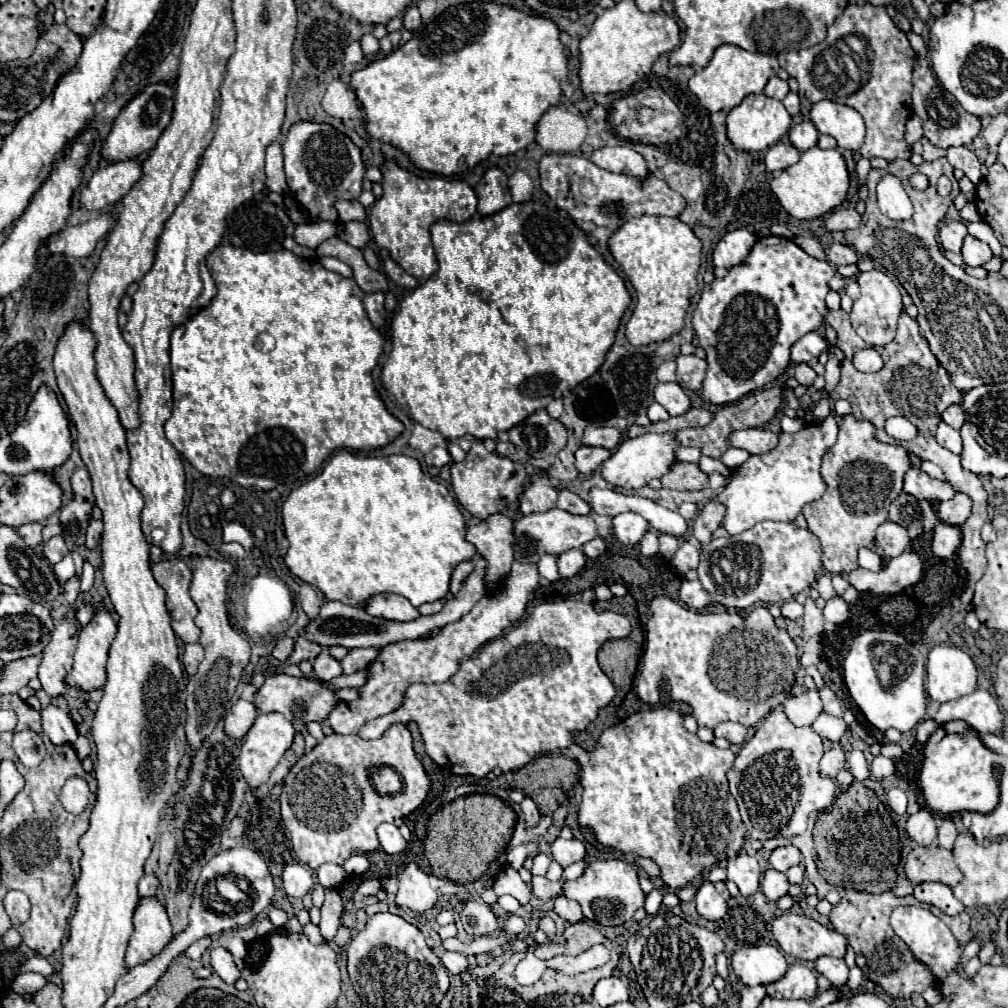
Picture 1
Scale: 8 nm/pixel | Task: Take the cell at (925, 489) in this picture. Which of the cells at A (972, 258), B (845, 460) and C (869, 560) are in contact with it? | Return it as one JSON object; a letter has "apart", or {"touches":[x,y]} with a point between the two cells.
{"A":"apart","B":{"touches":[903,477]},"C":"apart"}

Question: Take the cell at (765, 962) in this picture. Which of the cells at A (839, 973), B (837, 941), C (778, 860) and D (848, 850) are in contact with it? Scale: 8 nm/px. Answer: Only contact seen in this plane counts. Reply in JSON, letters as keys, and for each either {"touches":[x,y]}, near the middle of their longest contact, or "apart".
{"A":"apart","B":{"touches":[781,951]},"C":"apart","D":"apart"}

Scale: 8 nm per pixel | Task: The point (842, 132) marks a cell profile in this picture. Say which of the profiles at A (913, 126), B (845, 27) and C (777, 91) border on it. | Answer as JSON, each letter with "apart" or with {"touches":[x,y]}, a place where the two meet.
{"A":"apart","B":{"touches":[854,110]},"C":"apart"}

